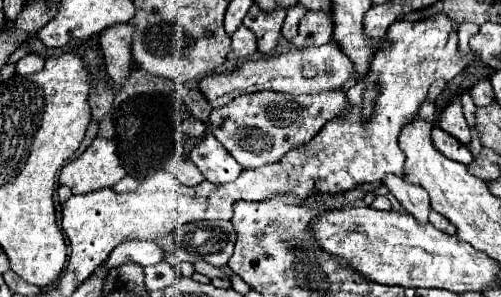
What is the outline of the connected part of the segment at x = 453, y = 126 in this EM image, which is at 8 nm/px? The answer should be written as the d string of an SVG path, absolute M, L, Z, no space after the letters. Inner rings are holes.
M453 100L453 102L449 102L449 106L445 106L445 110L439 114L439 126L445 132L449 132L451 136L455 136L459 142L469 146L471 136L469 136L469 128L467 128L467 122L461 112L459 100Z

